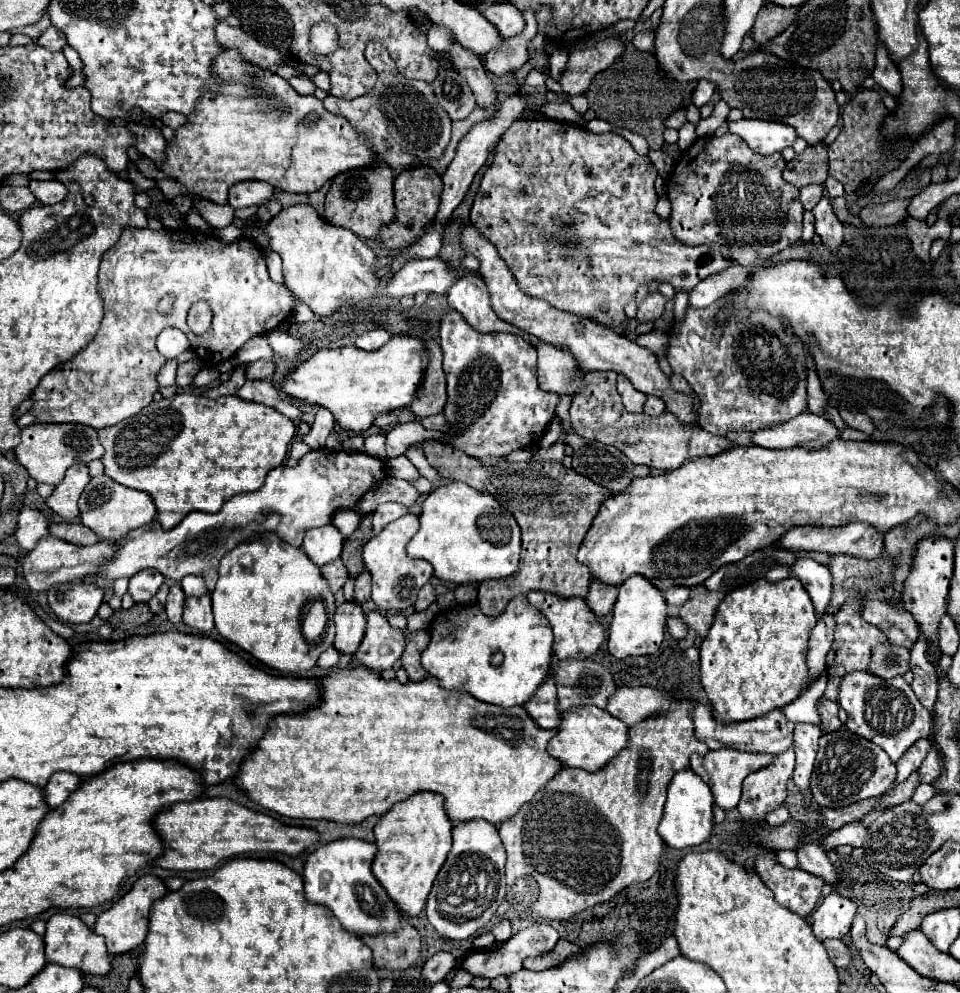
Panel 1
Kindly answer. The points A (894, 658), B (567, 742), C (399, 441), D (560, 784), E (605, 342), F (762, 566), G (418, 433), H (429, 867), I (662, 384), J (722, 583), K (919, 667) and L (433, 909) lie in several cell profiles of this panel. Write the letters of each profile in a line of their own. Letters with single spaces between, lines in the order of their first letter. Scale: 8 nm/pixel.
A
B
C G
D
E I
F J
H
K
L

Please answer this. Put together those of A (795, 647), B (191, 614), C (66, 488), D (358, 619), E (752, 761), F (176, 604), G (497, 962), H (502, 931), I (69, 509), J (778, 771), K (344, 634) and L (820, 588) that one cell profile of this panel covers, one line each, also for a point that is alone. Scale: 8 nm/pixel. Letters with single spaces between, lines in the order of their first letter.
A
B
C I
D K
E
F
G
H
J
L

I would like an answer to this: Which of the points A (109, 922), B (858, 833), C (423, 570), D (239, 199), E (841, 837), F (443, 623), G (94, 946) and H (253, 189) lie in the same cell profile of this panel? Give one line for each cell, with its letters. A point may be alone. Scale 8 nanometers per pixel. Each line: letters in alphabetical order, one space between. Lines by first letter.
A
B E
C
D H
F
G

